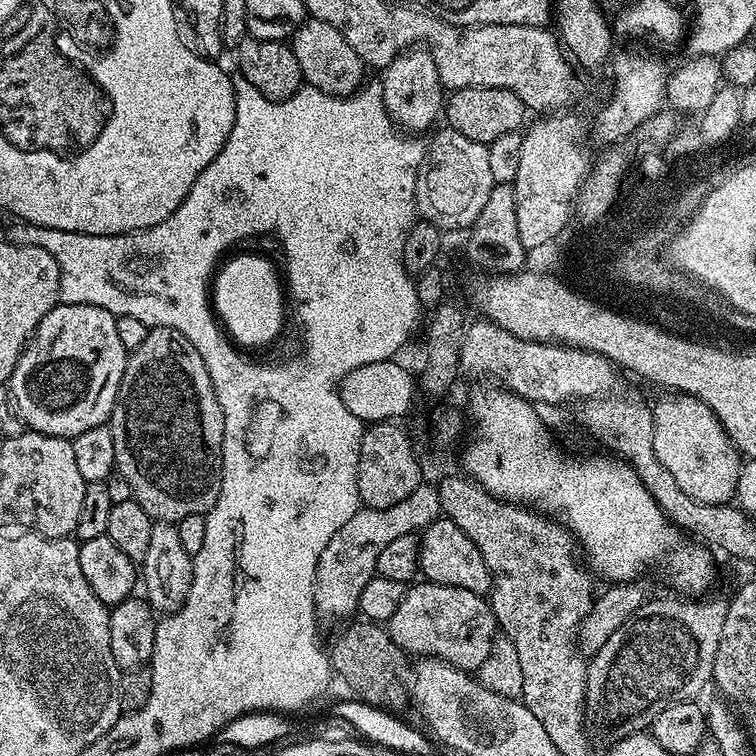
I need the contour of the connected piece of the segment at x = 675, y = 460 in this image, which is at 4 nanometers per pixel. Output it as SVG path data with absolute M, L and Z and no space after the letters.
M664 394L657 404L651 405L653 416L653 448L658 461L670 470L672 477L678 482L678 487L702 504L727 504L735 497L740 469L742 467L741 453L736 451L736 445L724 433L720 419L698 398L683 394Z

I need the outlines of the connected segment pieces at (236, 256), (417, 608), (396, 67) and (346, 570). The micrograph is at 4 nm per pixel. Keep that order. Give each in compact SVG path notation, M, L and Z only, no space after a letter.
M268 236L266 240L250 240L250 246L242 246L240 252L230 248L228 264L216 286L208 286L209 320L213 327L226 338L235 351L266 352L278 334L280 322L280 300L278 288L284 282L284 276L292 272L288 260L288 248L278 240Z
M413 583L405 591L402 602L398 602L398 610L394 610L392 617L386 621L389 638L398 645L401 653L413 652L416 658L445 660L455 668L480 669L498 636L489 601L458 586L419 583Z
M412 46L407 51L401 52L394 62L390 62L382 70L382 79L379 81L384 95L384 105L390 118L397 128L403 128L409 134L424 134L424 131L436 120L436 115L441 115L446 103L446 92L438 78L438 70L434 66L434 58L423 46Z
M421 482L418 490L410 494L410 498L402 498L402 502L385 508L365 508L361 506L354 518L342 526L326 542L326 550L322 550L322 558L318 558L318 570L314 574L314 602L316 611L328 620L340 620L351 612L357 611L362 589L376 575L378 554L386 550L394 538L411 536L429 528L436 520L441 519L440 499L435 487L428 482Z

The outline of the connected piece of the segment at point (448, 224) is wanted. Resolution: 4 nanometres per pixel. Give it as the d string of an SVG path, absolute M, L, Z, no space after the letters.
M441 128L424 149L424 161L416 179L416 210L419 219L429 220L441 233L463 233L482 214L482 206L486 206L496 179L490 174L487 144L474 142L474 138L466 138L466 134L458 134L453 128Z

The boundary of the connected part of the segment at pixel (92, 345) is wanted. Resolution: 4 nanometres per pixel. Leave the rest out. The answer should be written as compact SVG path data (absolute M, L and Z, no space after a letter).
M57 303L36 327L12 371L10 387L25 425L33 432L69 438L82 434L82 430L105 427L112 419L129 355L118 338L116 317L98 306Z

